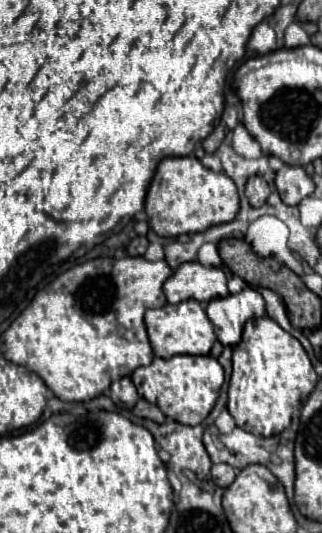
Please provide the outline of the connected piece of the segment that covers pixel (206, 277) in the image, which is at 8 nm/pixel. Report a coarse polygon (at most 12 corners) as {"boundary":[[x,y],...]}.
{"boundary":[[186,262],[164,282],[170,304],[230,292],[222,268]]}

